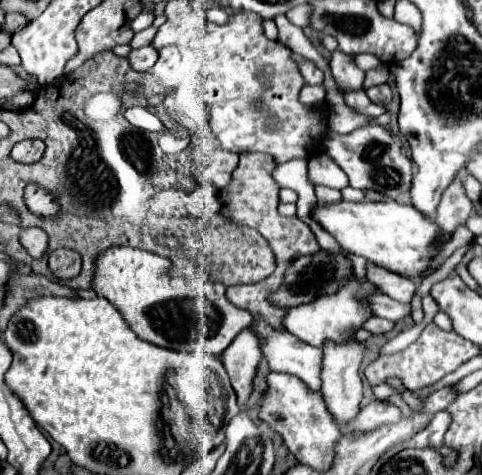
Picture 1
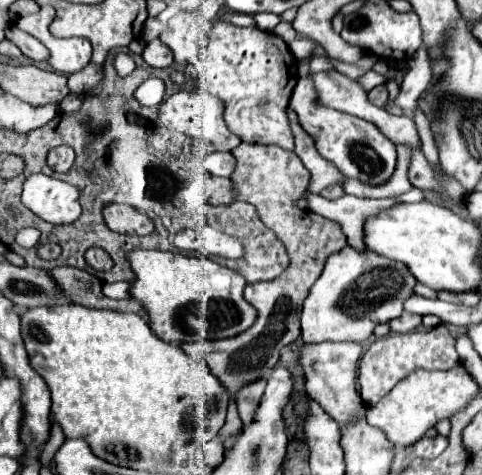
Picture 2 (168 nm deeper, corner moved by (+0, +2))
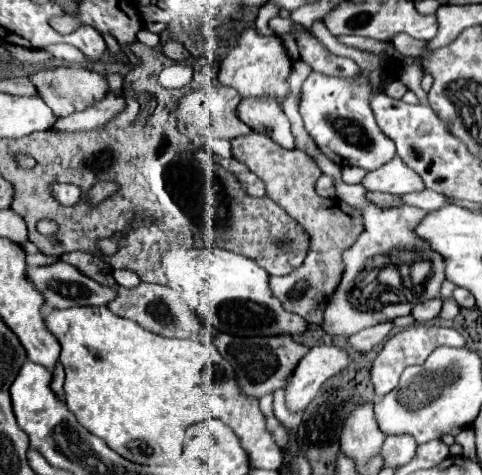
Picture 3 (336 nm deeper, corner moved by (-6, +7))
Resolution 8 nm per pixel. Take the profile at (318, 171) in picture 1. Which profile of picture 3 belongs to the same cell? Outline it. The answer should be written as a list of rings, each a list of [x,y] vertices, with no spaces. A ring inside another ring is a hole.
[[[398,156],[390,164],[380,166],[364,176],[362,186],[368,192],[388,192],[388,194],[408,194],[424,190],[424,182],[416,172],[412,172]]]

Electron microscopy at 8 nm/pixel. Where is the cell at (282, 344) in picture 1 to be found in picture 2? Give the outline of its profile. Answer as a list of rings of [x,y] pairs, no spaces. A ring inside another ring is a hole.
[[[318,343],[318,345],[306,345],[302,349],[300,365],[308,377],[306,391],[314,401],[322,405],[322,409],[338,425],[348,425],[350,421],[364,417],[364,403],[360,393],[356,391],[356,371],[360,357],[362,357],[360,343]]]

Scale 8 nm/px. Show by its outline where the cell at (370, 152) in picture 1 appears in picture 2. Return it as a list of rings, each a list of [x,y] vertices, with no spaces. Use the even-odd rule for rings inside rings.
[[[300,77],[292,91],[290,105],[296,111],[302,129],[316,139],[318,153],[326,161],[334,163],[338,171],[346,177],[354,177],[370,185],[380,185],[388,181],[396,167],[396,145],[386,139],[372,123],[336,109],[326,109],[318,103],[316,97],[318,95],[314,89],[314,81],[310,77]]]

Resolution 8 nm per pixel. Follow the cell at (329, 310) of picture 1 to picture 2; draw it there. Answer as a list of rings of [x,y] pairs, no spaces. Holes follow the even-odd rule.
[[[344,247],[340,253],[328,257],[326,267],[318,281],[312,285],[304,307],[302,307],[302,339],[304,343],[322,343],[322,341],[366,341],[378,323],[388,323],[394,317],[400,317],[404,311],[404,301],[414,293],[414,275],[406,269],[406,265],[398,265],[386,257],[378,257],[378,253],[364,249],[356,251],[354,247]]]

